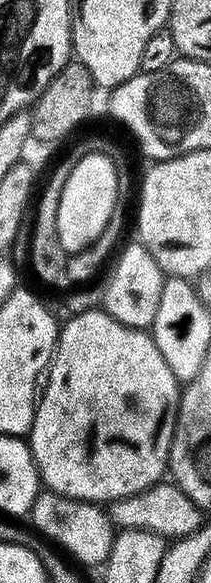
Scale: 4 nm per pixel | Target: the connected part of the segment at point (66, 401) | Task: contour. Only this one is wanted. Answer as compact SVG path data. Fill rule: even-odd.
M103 308L65 322L38 397L30 434L32 457L41 482L51 492L79 501L111 503L148 489L165 476L182 389L145 330L118 323Z

